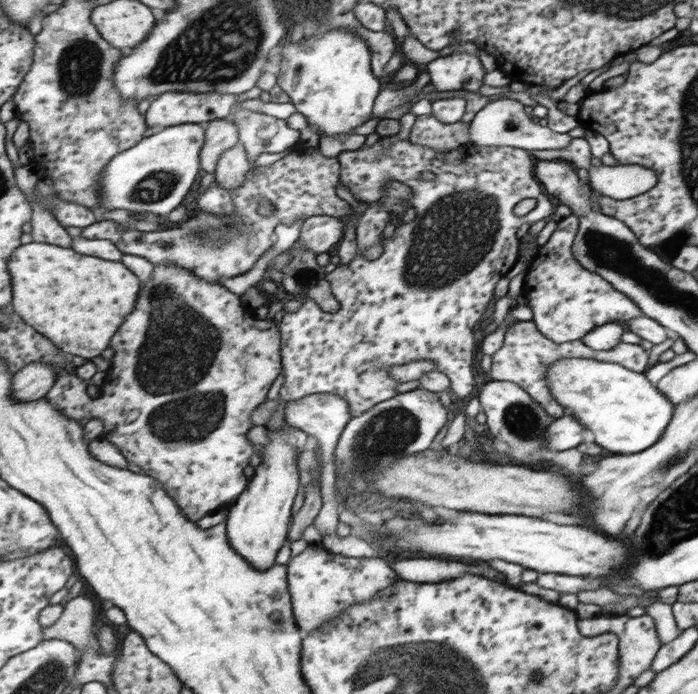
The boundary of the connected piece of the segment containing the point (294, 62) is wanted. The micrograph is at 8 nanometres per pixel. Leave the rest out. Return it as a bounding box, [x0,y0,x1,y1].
[278,27,380,136]

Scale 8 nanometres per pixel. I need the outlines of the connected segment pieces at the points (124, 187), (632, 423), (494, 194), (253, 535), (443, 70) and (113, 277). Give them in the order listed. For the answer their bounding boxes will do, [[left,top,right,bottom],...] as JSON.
[[100,123,207,220],[545,359,674,454],[280,138,556,416],[227,421,310,571],[425,49,485,93],[10,241,142,358]]

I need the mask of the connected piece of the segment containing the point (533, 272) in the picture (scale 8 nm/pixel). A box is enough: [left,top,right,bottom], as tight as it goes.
[523,214,643,344]

